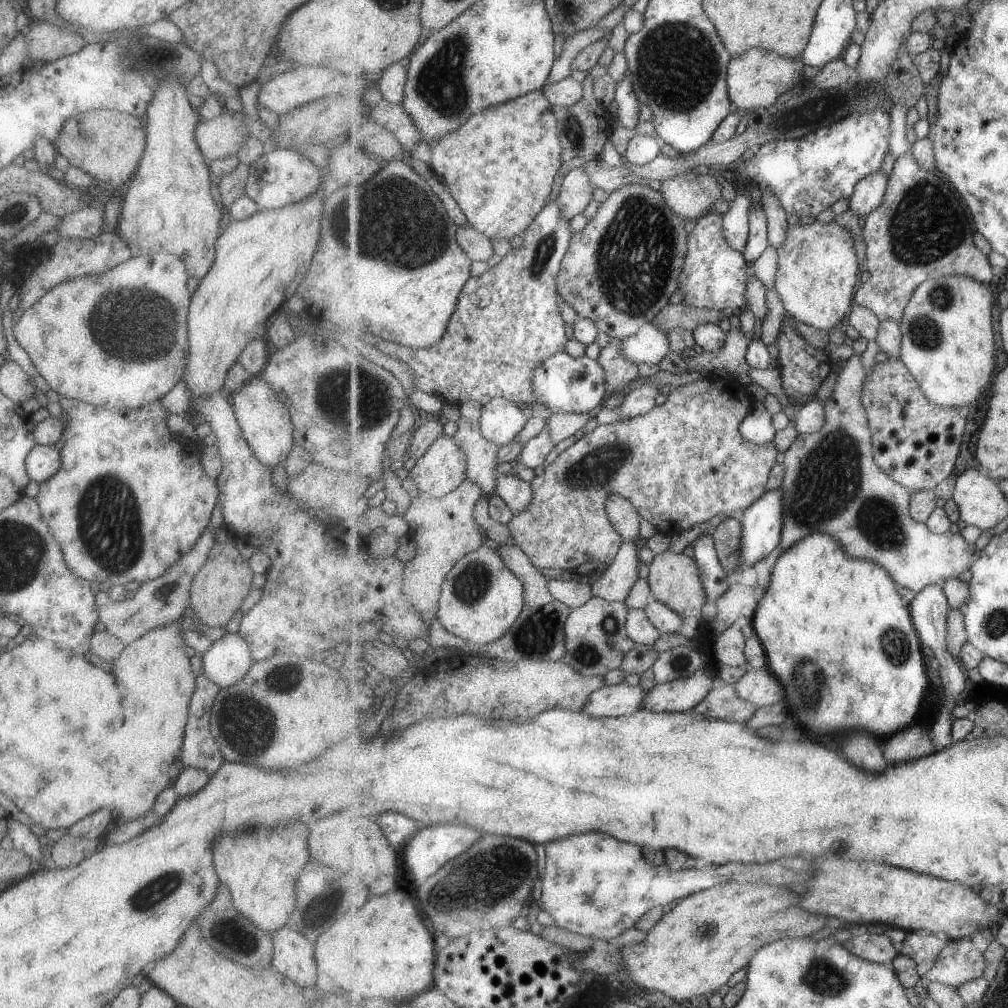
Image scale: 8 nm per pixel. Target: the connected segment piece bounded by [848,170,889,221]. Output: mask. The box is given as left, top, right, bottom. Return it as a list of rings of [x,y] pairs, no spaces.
[[[879,170],[857,184],[856,192],[849,200],[848,207],[861,221],[883,203],[888,176],[883,170]]]

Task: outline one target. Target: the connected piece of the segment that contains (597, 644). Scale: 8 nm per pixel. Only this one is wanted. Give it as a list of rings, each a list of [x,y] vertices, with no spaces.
[[[594,595],[586,604],[572,610],[566,623],[566,654],[559,660],[584,676],[604,677],[611,670],[620,668],[629,652],[637,644],[628,636],[626,623],[629,615],[628,606],[620,601],[609,601]]]

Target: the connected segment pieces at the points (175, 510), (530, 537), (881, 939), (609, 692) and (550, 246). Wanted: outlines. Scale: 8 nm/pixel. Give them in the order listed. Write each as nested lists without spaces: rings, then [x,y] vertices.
[[[59,398],[58,404],[61,406],[62,418],[64,422],[63,431],[60,432],[60,440],[63,446],[58,451],[60,455],[60,468],[50,478],[39,482],[37,495],[34,502],[39,508],[39,513],[43,523],[47,526],[51,537],[58,545],[62,555],[62,564],[77,579],[85,580],[87,583],[106,582],[110,586],[125,585],[130,582],[145,583],[162,576],[169,567],[184,555],[187,555],[195,542],[202,536],[210,522],[210,513],[218,500],[218,487],[215,480],[205,475],[200,460],[200,443],[195,440],[181,438],[173,435],[166,426],[166,419],[169,413],[160,400],[150,401],[138,408],[131,409],[111,409],[99,407],[75,401]]]
[[[718,373],[709,374],[705,378],[697,380],[692,384],[685,384],[684,386],[677,387],[667,396],[667,400],[663,405],[655,406],[653,410],[646,414],[635,416],[631,419],[627,418],[616,424],[599,425],[590,434],[584,434],[580,440],[562,452],[551,465],[545,467],[543,474],[539,474],[539,476],[532,480],[532,502],[527,509],[515,514],[514,518],[509,522],[509,525],[507,525],[517,546],[527,554],[530,563],[536,565],[539,569],[552,568],[567,570],[573,575],[577,572],[579,566],[582,566],[584,563],[591,563],[592,561],[610,566],[616,560],[617,552],[619,552],[619,548],[622,548],[624,540],[614,528],[608,516],[606,501],[611,492],[618,493],[619,496],[631,500],[642,520],[647,520],[647,522],[653,524],[653,526],[657,528],[657,532],[660,535],[669,536],[669,538],[673,535],[679,535],[681,532],[693,528],[693,526],[710,521],[711,518],[717,516],[717,514],[734,517],[745,512],[745,510],[749,509],[756,501],[766,496],[770,473],[778,464],[777,454],[779,454],[775,442],[755,445],[753,442],[748,442],[741,435],[740,425],[751,413],[754,402],[755,400],[750,393],[749,386],[743,384],[741,379],[733,380],[732,378],[726,378],[724,375]]]
[[[863,928],[852,929],[853,936],[844,942],[845,948],[852,954],[871,963],[892,964],[900,956],[900,945],[886,933],[871,934]]]
[[[621,683],[615,686],[604,686],[593,692],[585,704],[585,714],[603,718],[603,716],[631,716],[641,710],[647,693],[643,688]]]
[[[554,200],[541,210],[537,219],[526,229],[519,248],[513,248],[501,257],[500,262],[489,268],[485,275],[471,278],[465,284],[448,331],[436,346],[414,350],[395,342],[375,340],[376,346],[384,354],[410,367],[414,375],[413,389],[433,394],[444,403],[462,406],[471,402],[485,406],[498,397],[519,405],[538,402],[532,386],[535,370],[557,352],[566,351],[570,342],[563,318],[566,306],[557,299],[560,297],[558,280],[562,261],[569,251],[571,238],[572,230],[568,221]]]

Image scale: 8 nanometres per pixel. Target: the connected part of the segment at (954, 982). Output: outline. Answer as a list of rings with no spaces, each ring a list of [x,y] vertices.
[[[961,939],[957,950],[951,956],[939,957],[933,968],[927,971],[925,978],[931,982],[941,982],[957,988],[984,977],[986,972],[986,959],[975,942]]]

